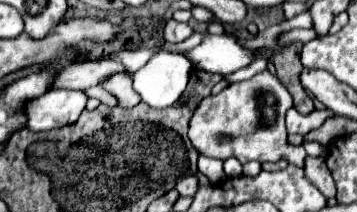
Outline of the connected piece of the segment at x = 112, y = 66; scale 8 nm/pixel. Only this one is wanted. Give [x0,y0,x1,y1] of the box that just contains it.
[54,58,126,90]

